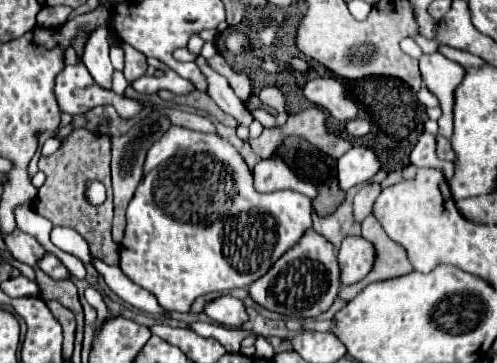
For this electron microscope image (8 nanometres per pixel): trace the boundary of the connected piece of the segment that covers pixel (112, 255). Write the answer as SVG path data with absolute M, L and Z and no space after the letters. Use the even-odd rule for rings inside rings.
M75 130L67 138L63 138L61 148L51 156L39 158L39 170L45 172L47 180L39 188L33 210L47 218L53 226L67 226L77 230L91 248L91 254L97 254L105 264L119 264L119 246L113 242L111 229L113 222L113 191L111 189L111 136L109 134L93 134L89 130ZM89 180L99 180L107 188L107 200L101 206L91 206L83 192Z

